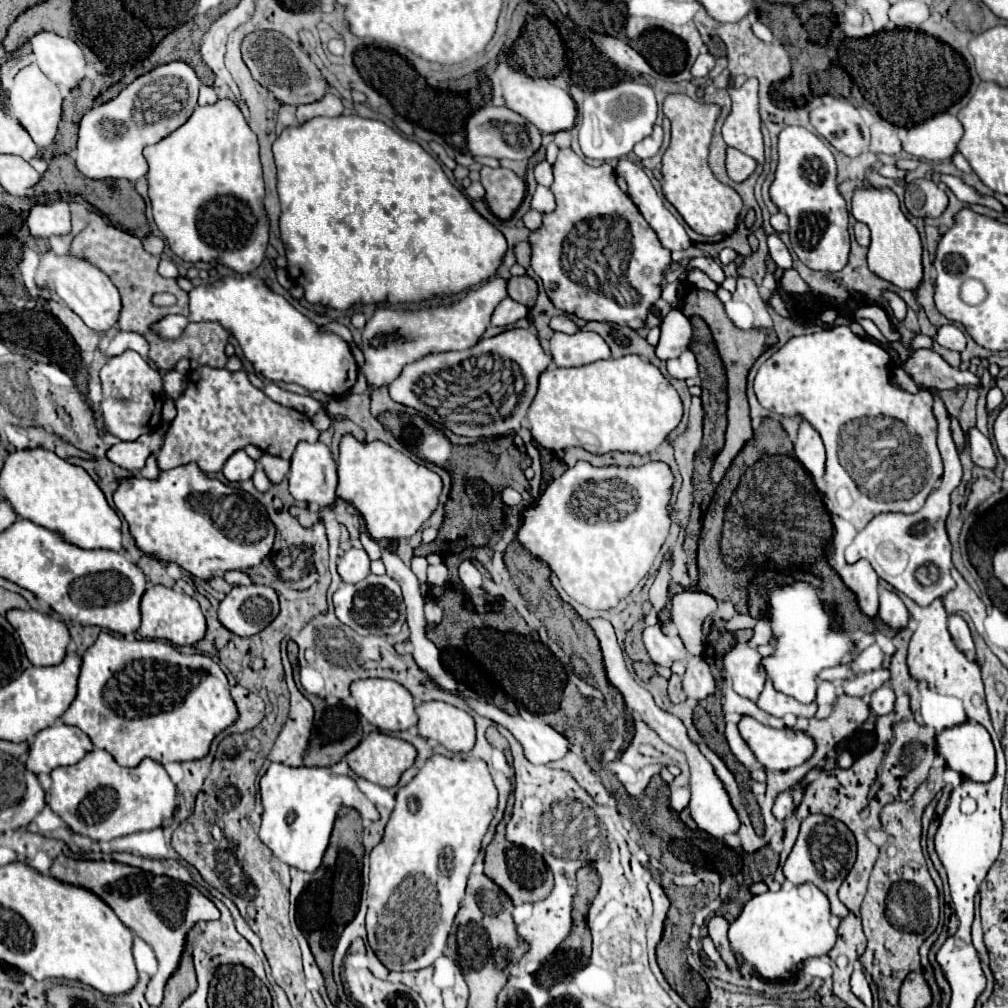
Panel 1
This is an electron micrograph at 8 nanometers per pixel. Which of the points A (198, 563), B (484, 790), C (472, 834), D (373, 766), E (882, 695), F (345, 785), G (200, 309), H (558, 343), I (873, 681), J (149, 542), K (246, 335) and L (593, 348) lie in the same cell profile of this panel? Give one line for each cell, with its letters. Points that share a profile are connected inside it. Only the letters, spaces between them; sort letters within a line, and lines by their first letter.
A J
B C
D
E
F
G K
H L
I

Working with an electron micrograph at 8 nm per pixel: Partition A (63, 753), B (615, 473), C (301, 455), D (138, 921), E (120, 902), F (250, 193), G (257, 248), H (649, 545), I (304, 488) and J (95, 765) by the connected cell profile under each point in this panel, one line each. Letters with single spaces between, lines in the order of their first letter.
A
B H
C I
D E
F G
J

